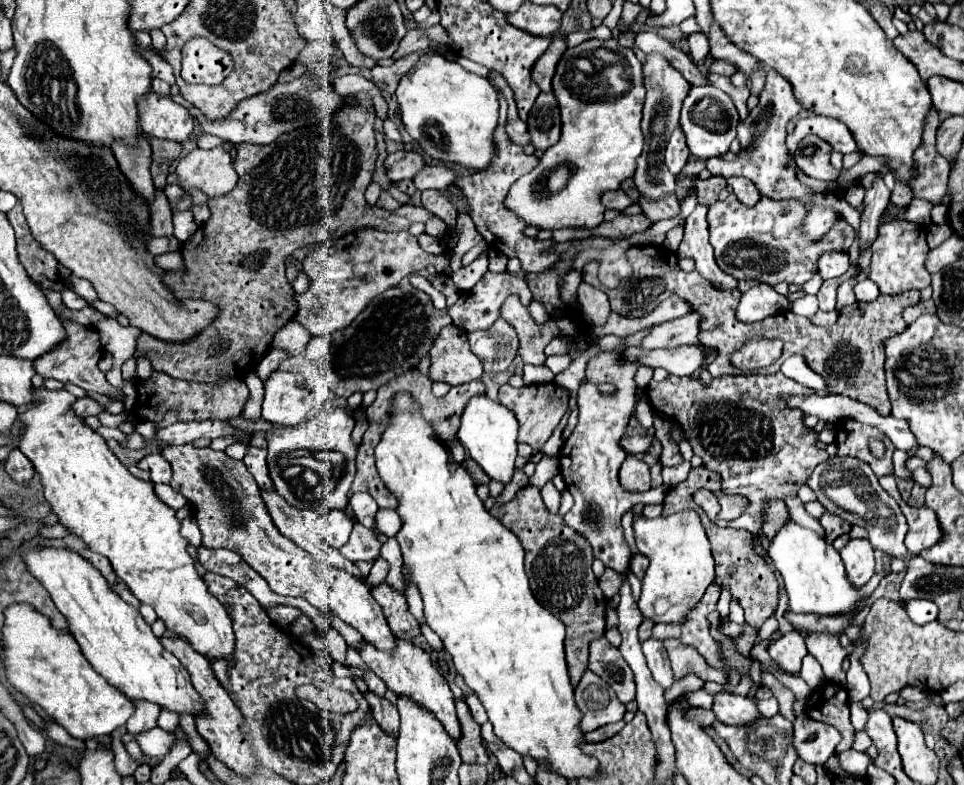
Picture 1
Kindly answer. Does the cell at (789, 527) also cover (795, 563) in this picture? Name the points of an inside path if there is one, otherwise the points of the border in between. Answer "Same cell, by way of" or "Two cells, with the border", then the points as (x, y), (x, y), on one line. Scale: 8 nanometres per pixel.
Same cell, by way of (791, 545)

